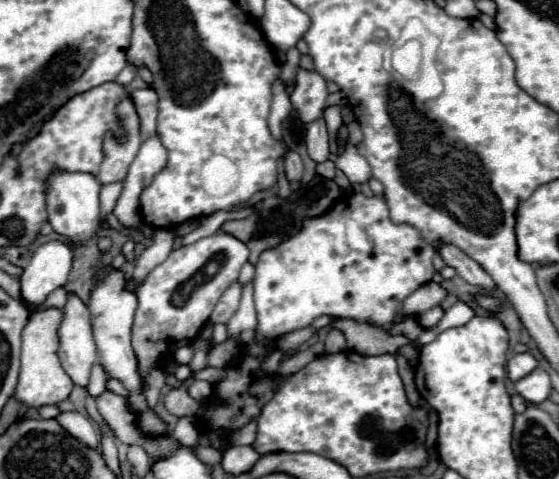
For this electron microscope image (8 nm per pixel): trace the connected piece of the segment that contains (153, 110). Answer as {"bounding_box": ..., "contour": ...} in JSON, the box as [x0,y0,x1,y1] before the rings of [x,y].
{"bounding_box":[129,87,157,139],"contour":[[[151,87],[145,89],[135,89],[129,91],[131,101],[135,103],[139,121],[141,121],[141,137],[147,139],[147,135],[155,133],[155,125],[157,125],[157,93]]]}

